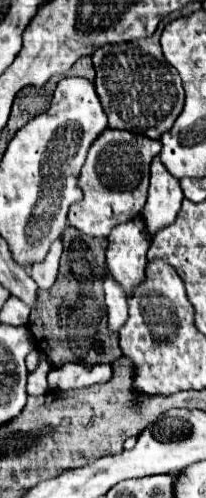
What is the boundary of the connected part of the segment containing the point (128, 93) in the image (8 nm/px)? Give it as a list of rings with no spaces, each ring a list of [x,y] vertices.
[[[161,23],[147,39],[107,45],[91,53],[93,67],[97,71],[95,91],[103,103],[103,111],[107,111],[111,129],[125,129],[149,139],[159,139],[181,115],[185,91],[175,67],[163,59],[159,45],[163,27],[165,23]]]

